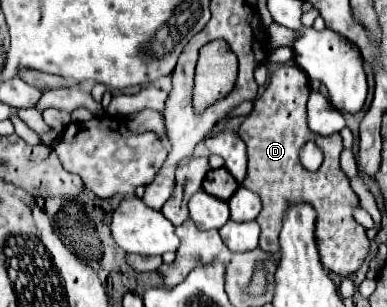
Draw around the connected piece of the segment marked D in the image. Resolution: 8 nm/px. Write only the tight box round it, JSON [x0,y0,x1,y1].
[239,64,369,276]

